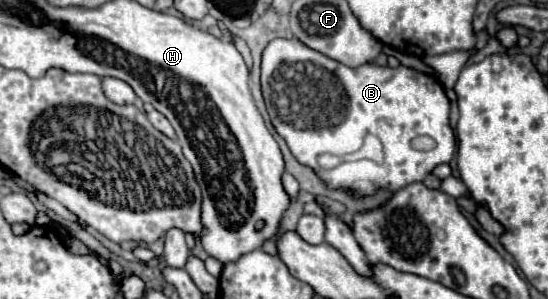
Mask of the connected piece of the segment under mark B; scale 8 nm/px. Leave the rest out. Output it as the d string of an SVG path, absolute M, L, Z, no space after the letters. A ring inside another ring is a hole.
M275 38L263 50L261 90L263 90L267 112L271 116L271 122L277 134L287 142L293 156L303 166L311 166L321 178L325 178L325 174L329 172L323 172L317 166L317 156L325 152L337 154L337 156L351 154L355 152L355 148L363 146L363 138L367 132L377 134L383 142L385 162L389 166L389 186L391 186L389 190L401 190L413 182L425 180L425 176L437 164L449 162L455 154L455 134L449 126L449 100L443 92L441 82L435 76L427 76L407 66L389 68L389 66L377 66L377 64L363 64L359 68L349 68L305 46L297 38L291 38L291 40ZM421 138L431 138L433 146L419 148L419 144L415 142L419 142Z

